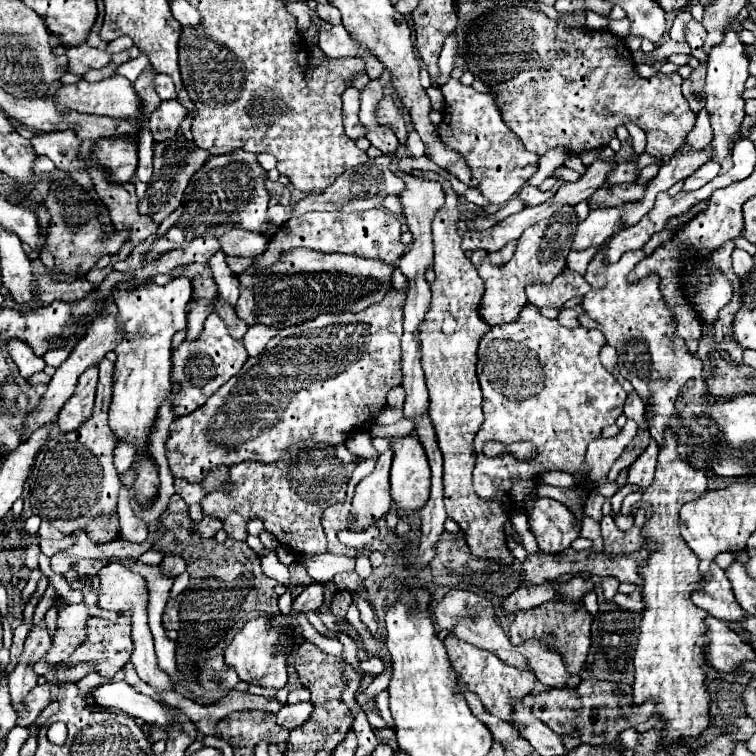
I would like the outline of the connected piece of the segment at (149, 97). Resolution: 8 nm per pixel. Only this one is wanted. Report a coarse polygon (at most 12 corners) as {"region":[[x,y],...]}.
{"region":[[152,67],[138,75],[134,89],[144,103],[138,125],[152,115],[162,99],[156,95]]}

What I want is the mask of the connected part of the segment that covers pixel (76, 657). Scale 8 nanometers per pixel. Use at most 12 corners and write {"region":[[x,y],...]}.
{"region":[[130,617],[88,619],[86,641],[60,665],[98,661],[108,681],[130,659]]}

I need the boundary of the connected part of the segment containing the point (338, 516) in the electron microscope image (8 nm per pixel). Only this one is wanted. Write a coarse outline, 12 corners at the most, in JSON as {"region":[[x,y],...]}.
{"region":[[352,497],[332,505],[322,515],[328,553],[357,557],[370,550],[354,549],[338,541],[338,531],[348,529]]}

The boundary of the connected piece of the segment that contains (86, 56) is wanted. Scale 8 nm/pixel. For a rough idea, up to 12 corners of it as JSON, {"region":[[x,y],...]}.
{"region":[[58,45],[56,55],[68,57],[68,71],[84,75],[110,63],[108,51]]}

